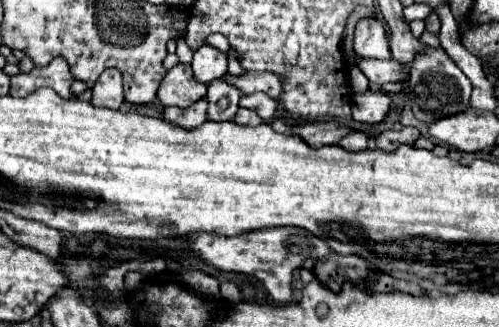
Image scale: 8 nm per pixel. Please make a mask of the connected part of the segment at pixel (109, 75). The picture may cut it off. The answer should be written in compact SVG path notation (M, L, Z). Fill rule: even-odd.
M105 69L97 83L93 85L93 99L91 103L97 107L109 107L109 109L119 109L121 103L125 101L123 97L123 77L119 69Z

